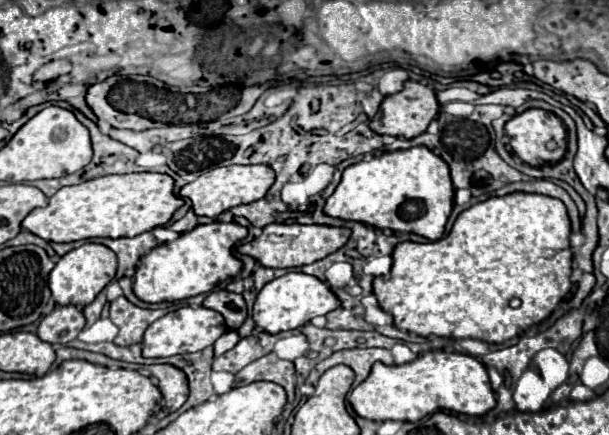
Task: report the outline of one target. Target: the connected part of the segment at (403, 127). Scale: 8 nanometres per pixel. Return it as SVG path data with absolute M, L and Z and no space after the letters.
M406 81L404 89L400 93L384 99L384 103L380 105L380 111L378 111L376 119L370 123L370 127L378 135L394 135L394 137L404 137L404 139L414 139L428 129L430 121L436 119L438 113L440 113L440 103L436 99L436 93L422 83Z

